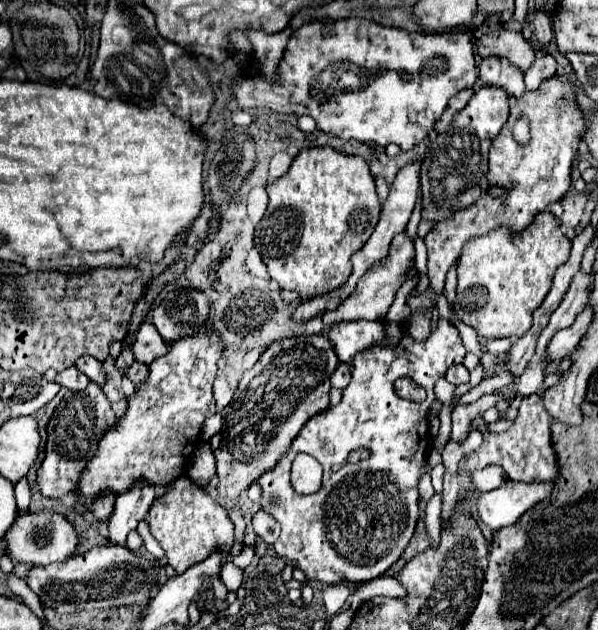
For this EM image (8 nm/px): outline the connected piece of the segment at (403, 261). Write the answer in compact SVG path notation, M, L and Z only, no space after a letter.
M403 231L399 233L393 243L391 243L391 251L387 255L387 259L383 261L377 261L367 277L359 279L359 285L355 289L355 293L345 299L335 311L329 311L323 315L323 321L325 321L325 327L331 327L333 323L339 323L339 321L355 321L355 319L371 319L371 321L381 321L385 319L387 315L387 309L391 307L393 299L395 299L395 293L397 289L403 285L405 281L405 275L407 271L413 267L415 263L415 245L413 245L413 239Z

